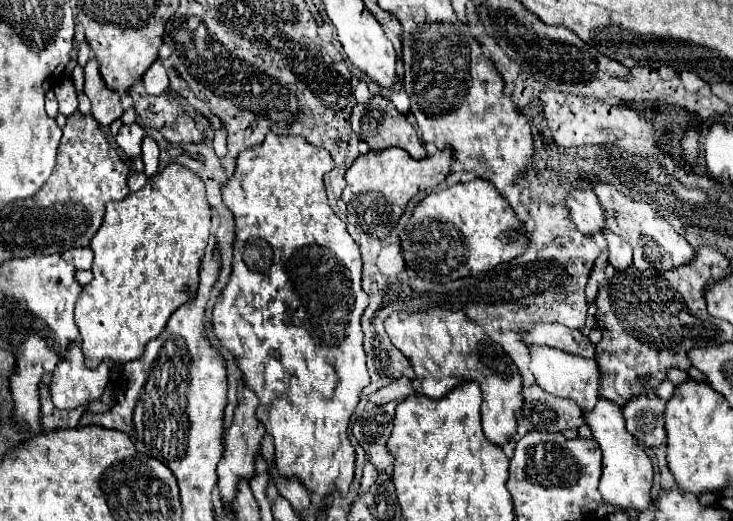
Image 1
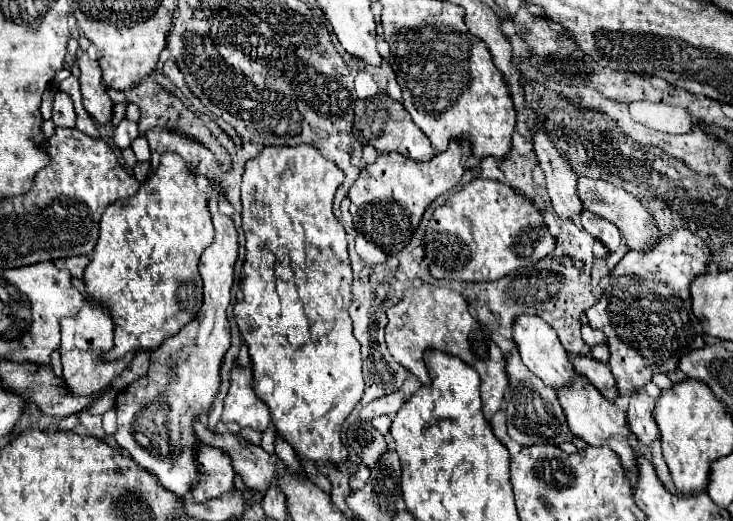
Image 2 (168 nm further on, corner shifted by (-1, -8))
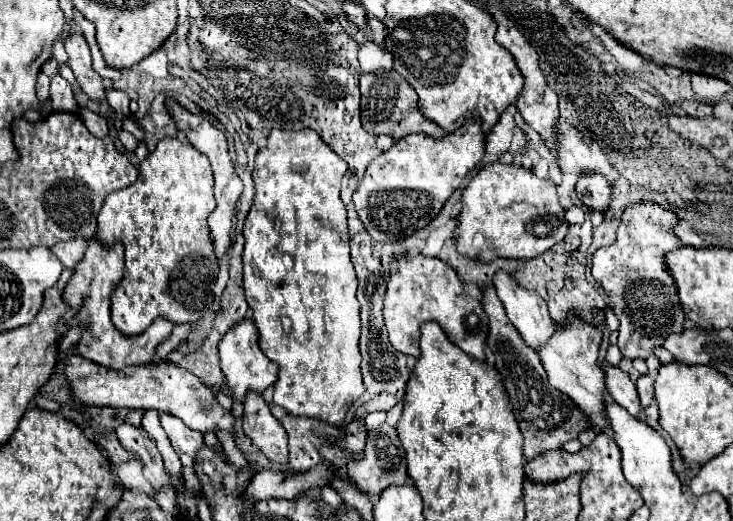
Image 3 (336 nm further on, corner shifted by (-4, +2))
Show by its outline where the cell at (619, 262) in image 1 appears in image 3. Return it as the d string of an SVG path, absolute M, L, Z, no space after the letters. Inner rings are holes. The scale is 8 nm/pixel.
M581 176L577 182L577 196L589 210L607 214L611 204L611 184L601 176Z

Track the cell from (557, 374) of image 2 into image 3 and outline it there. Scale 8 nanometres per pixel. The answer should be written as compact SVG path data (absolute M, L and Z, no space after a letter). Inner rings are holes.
M507 272L495 274L495 290L511 324L519 330L525 344L535 352L541 350L543 344L547 344L547 340L557 332L557 324L549 316L547 302L537 292L519 288Z

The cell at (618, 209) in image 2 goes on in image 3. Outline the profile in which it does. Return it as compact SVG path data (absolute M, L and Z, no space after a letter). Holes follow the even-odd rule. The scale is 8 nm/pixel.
M559 120L559 168L563 174L601 174L609 184L619 180L619 172L609 164L601 146L583 136L567 120Z

